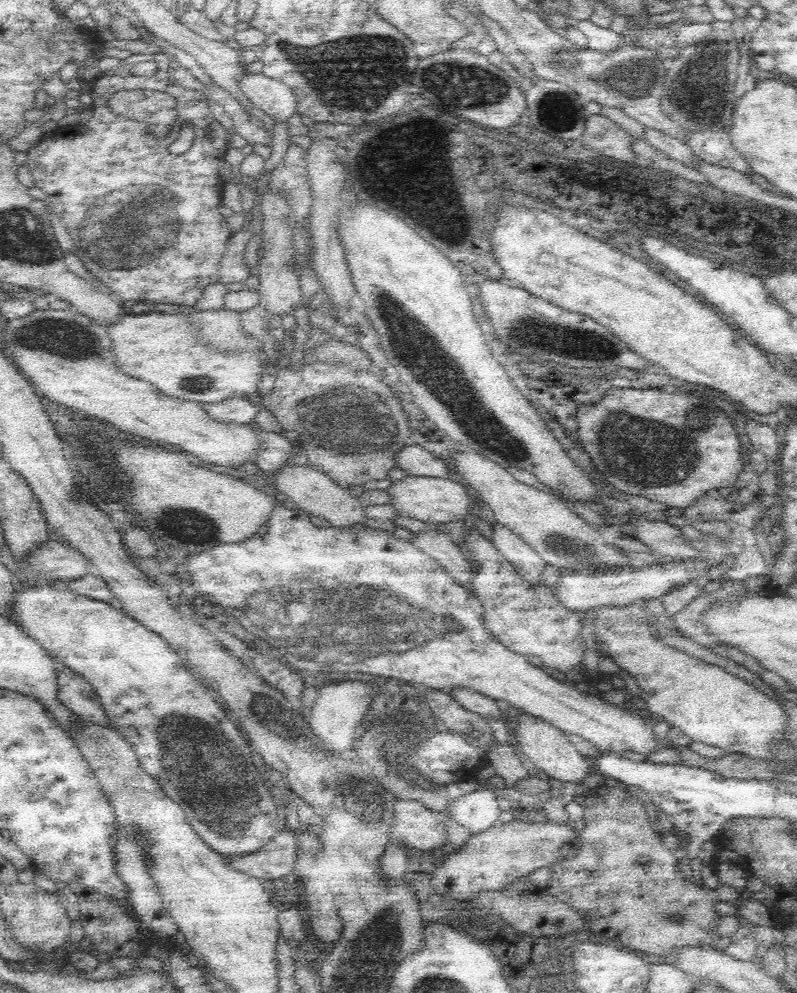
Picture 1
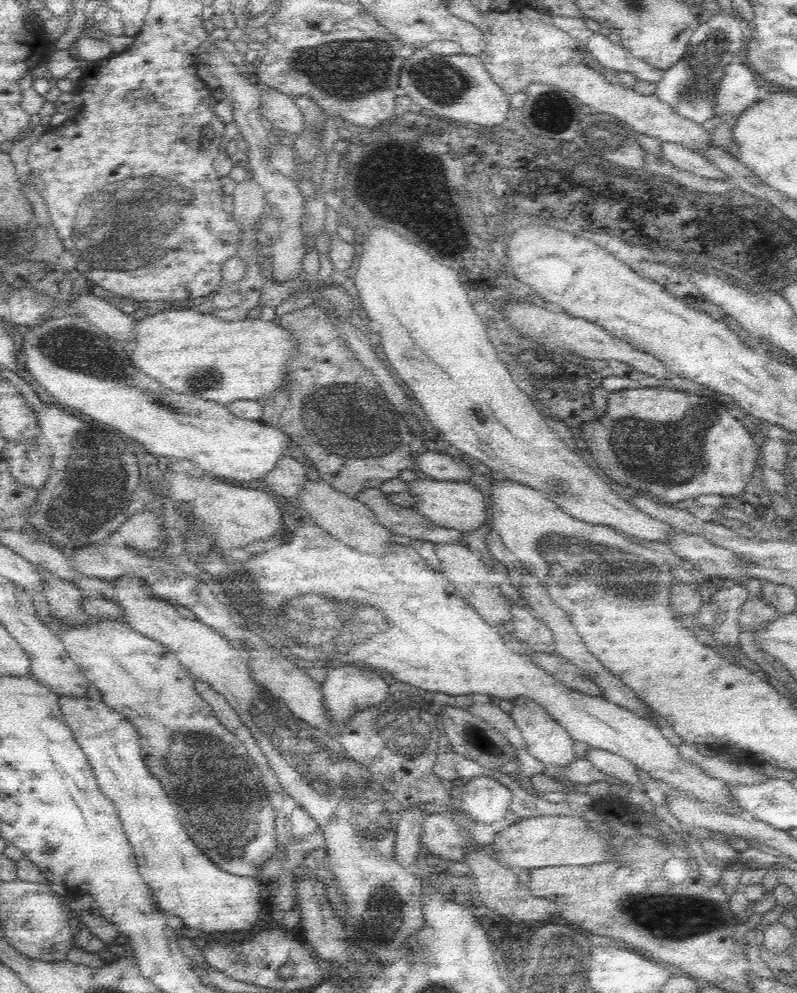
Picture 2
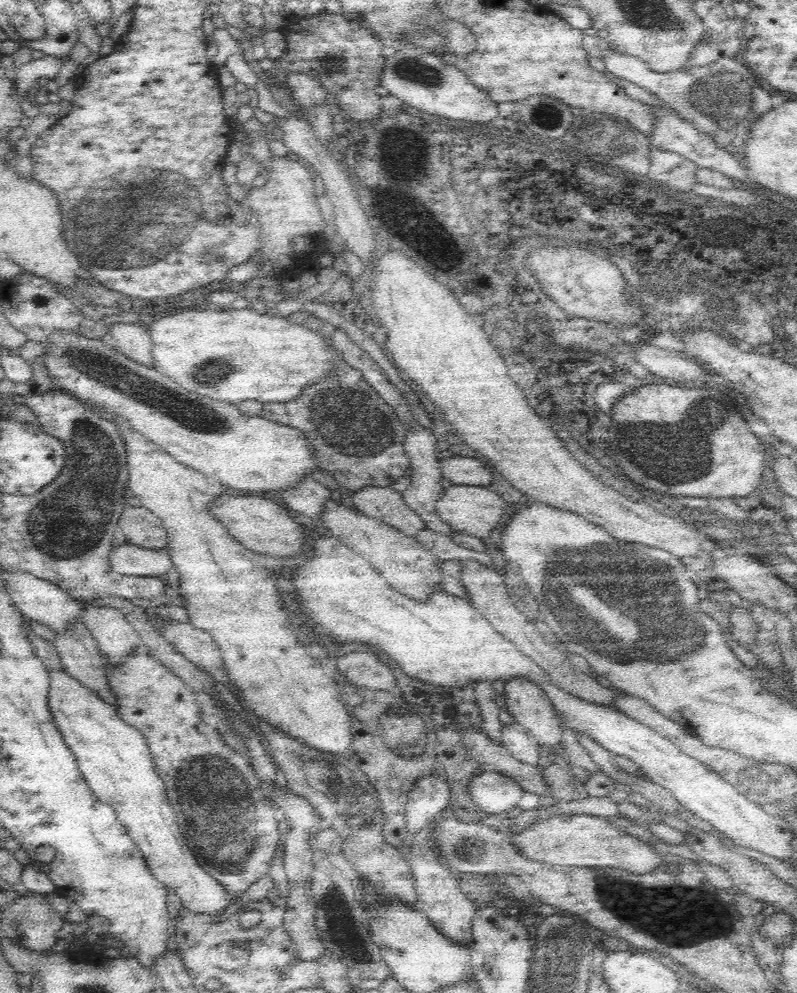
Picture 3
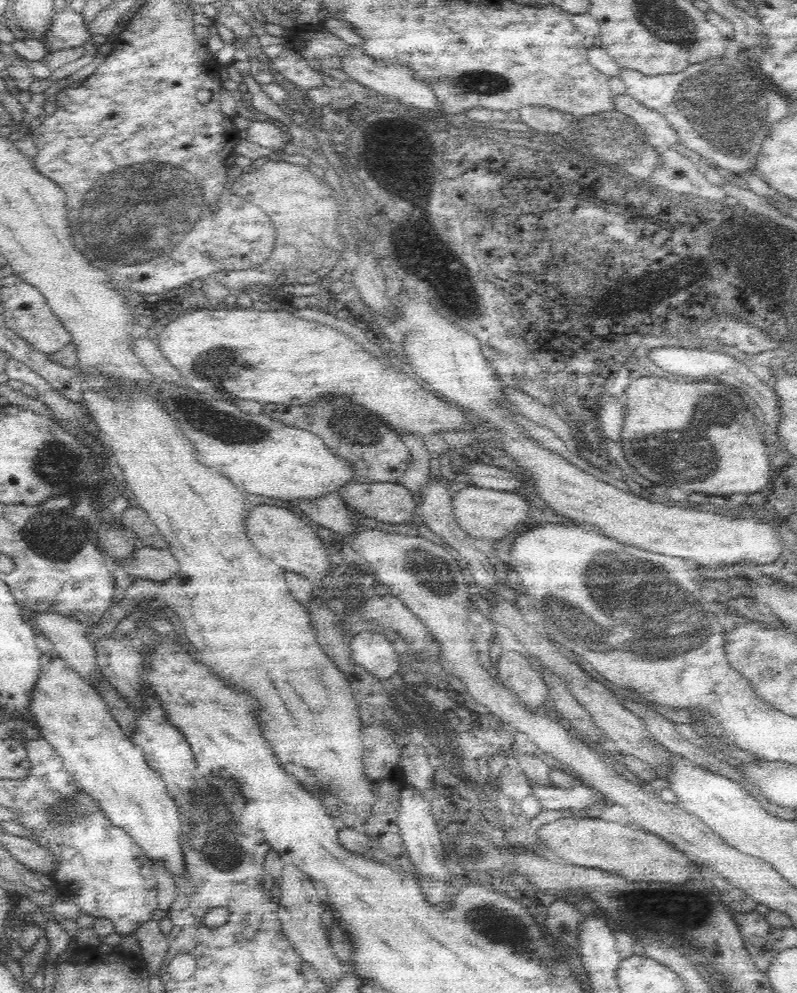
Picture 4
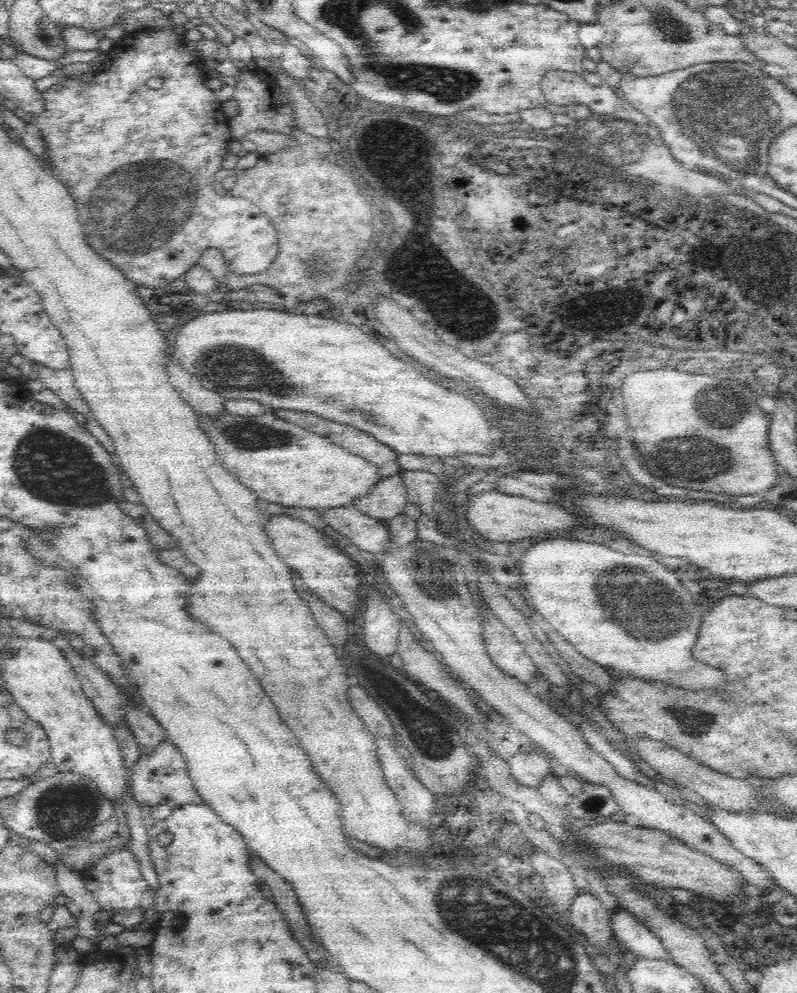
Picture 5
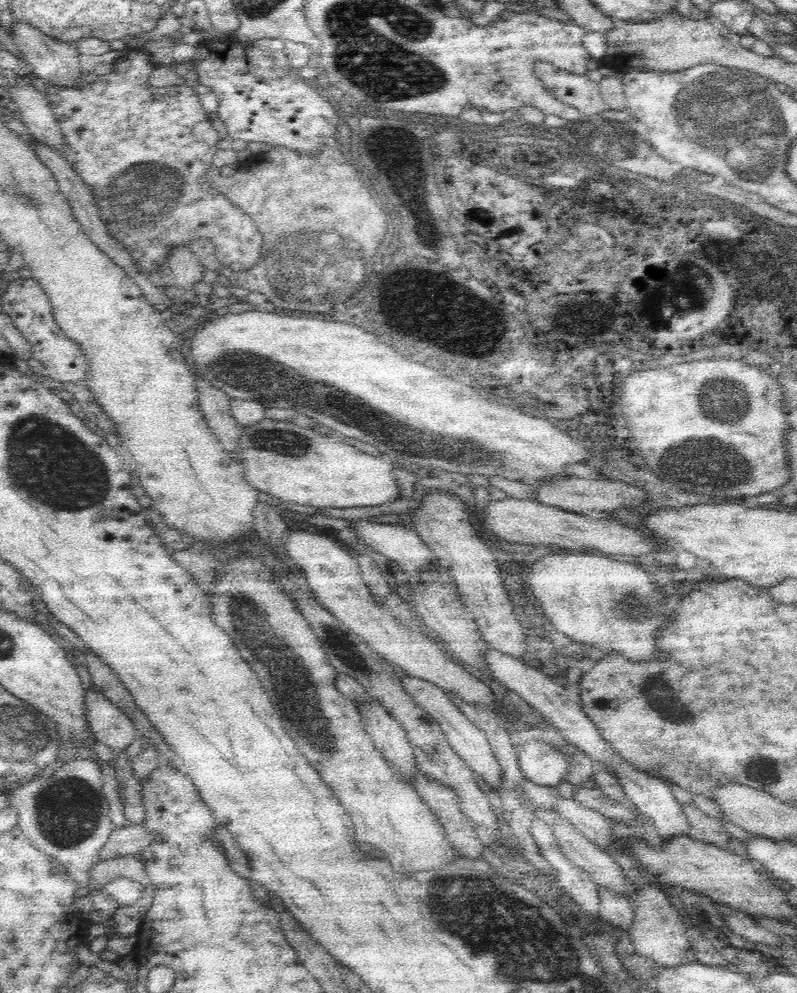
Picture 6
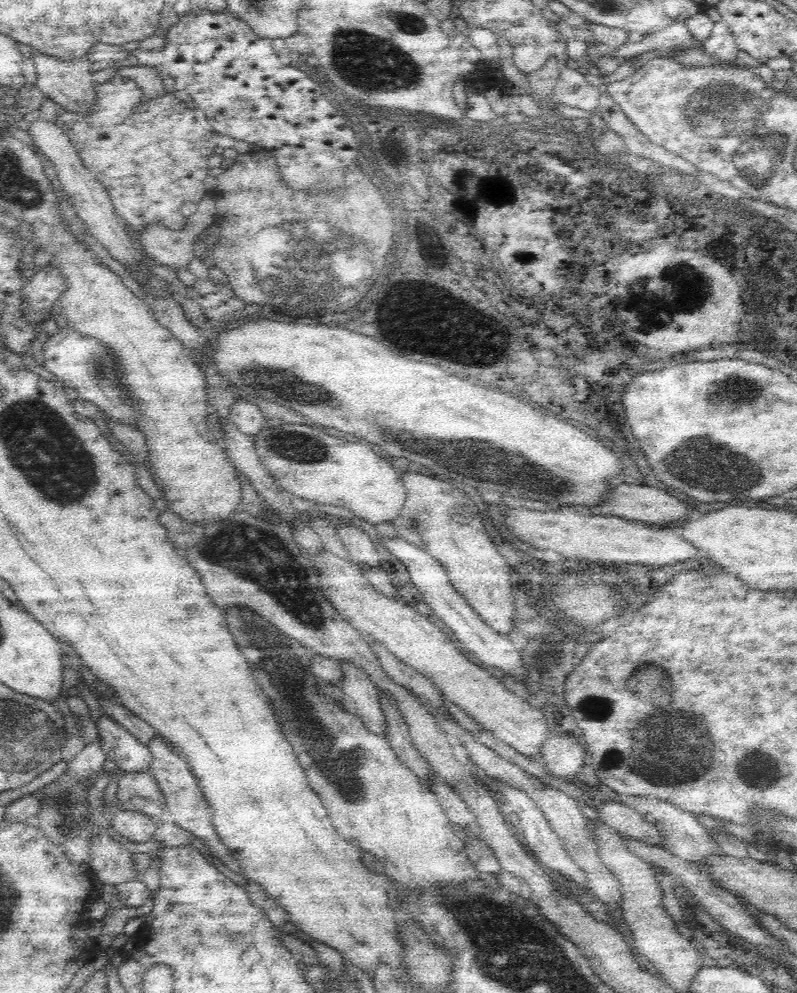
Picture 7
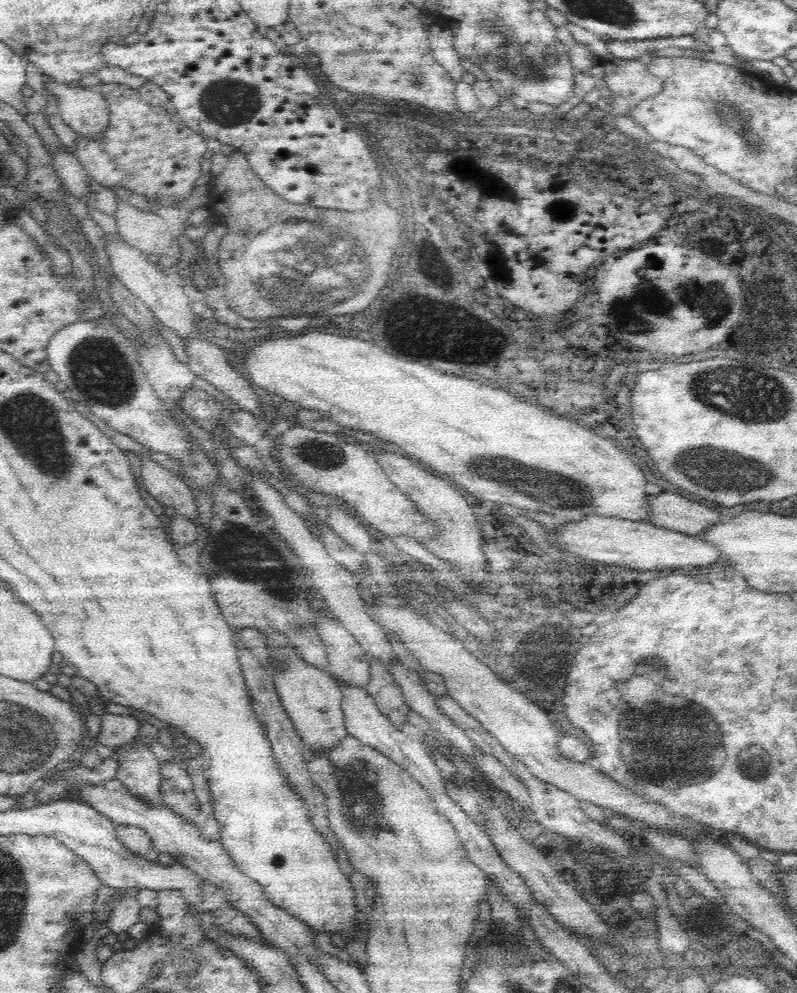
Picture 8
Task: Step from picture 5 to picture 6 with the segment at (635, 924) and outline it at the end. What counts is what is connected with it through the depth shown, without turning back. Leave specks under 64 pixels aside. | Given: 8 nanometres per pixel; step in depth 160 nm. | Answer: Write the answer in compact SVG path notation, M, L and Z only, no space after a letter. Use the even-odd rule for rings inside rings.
M599 888L600 897L599 916L614 928L620 928L629 936L632 928L634 909L628 899L614 893L612 889Z

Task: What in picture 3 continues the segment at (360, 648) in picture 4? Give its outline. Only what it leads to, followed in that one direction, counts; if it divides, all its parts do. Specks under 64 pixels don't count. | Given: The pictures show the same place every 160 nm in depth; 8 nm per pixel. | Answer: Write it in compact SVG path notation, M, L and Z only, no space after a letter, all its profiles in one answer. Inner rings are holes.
M372 652L344 654L338 660L336 669L352 687L380 691L387 695L390 694L390 688L396 686L396 679L386 664L378 662L378 657Z

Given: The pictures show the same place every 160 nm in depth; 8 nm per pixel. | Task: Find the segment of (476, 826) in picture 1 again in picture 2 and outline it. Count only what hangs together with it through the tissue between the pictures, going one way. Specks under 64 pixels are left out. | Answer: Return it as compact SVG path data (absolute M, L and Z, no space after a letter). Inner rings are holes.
M478 777L466 781L459 798L462 812L476 824L493 825L508 812L510 790L492 778Z

